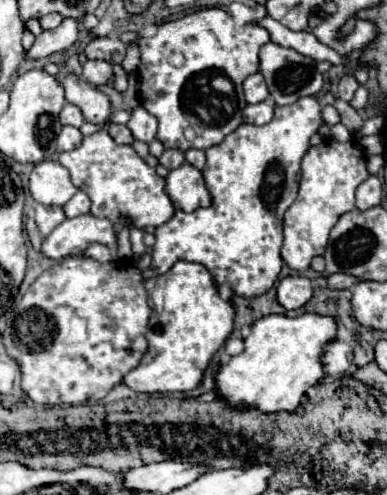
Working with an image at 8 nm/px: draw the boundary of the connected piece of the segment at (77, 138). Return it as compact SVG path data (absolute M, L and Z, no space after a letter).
M62 127L60 135L58 135L58 143L56 143L56 151L72 151L74 147L78 147L78 143L82 143L82 133L76 127Z

